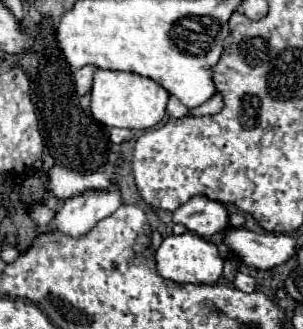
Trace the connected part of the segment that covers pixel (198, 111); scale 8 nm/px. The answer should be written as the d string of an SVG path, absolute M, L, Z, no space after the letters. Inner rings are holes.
M215 94L211 100L207 100L205 104L201 104L201 106L197 106L197 108L191 108L189 110L189 114L193 114L193 116L205 116L205 114L217 114L219 110L221 110L221 106L223 106L223 102L221 102L221 96L219 94Z

